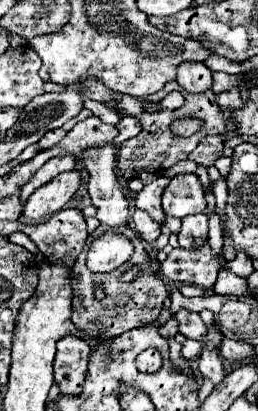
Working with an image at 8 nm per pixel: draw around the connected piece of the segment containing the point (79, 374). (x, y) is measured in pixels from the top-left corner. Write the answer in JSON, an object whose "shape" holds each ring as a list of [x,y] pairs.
{"shape":[[[67,335],[57,341],[57,355],[53,363],[55,383],[59,385],[59,395],[79,395],[87,375],[89,363],[89,345],[75,337]]]}

